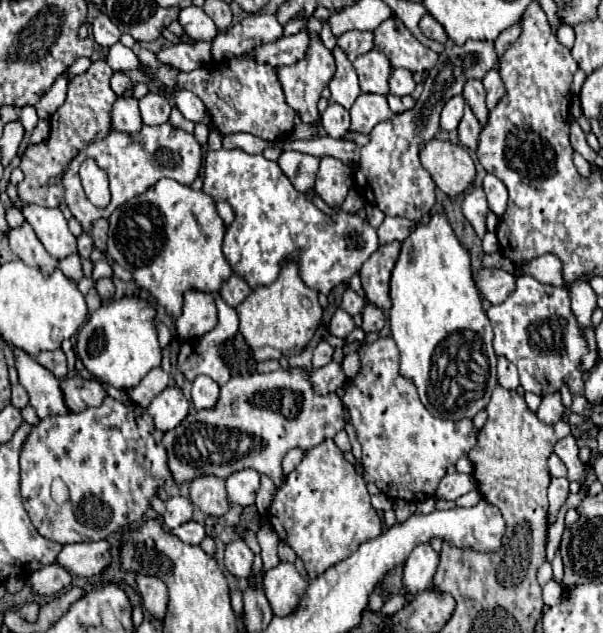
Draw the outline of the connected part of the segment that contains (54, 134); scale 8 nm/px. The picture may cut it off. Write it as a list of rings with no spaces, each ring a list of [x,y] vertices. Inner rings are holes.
[[[104,59],[92,61],[90,69],[74,79],[68,85],[68,97],[58,107],[58,111],[50,117],[50,137],[38,145],[28,145],[20,157],[20,169],[24,171],[24,181],[18,185],[18,197],[24,205],[42,205],[42,207],[58,207],[64,199],[62,189],[62,173],[66,165],[82,151],[88,143],[106,137],[112,129],[112,103],[116,101],[116,93],[110,89],[112,69]]]

